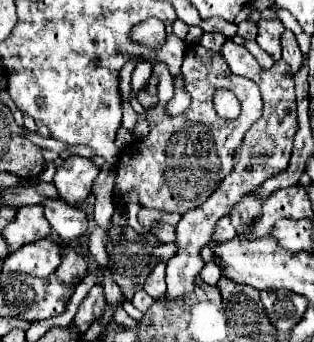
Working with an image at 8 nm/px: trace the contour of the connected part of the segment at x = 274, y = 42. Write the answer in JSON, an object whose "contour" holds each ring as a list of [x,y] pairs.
{"contour":[[[261,18],[261,20],[257,22],[257,26],[259,26],[257,44],[259,44],[265,52],[269,52],[269,54],[273,56],[273,60],[281,60],[281,42],[279,42],[279,38],[281,38],[281,34],[285,32],[285,26],[283,26],[277,18],[273,18],[273,20]]]}

